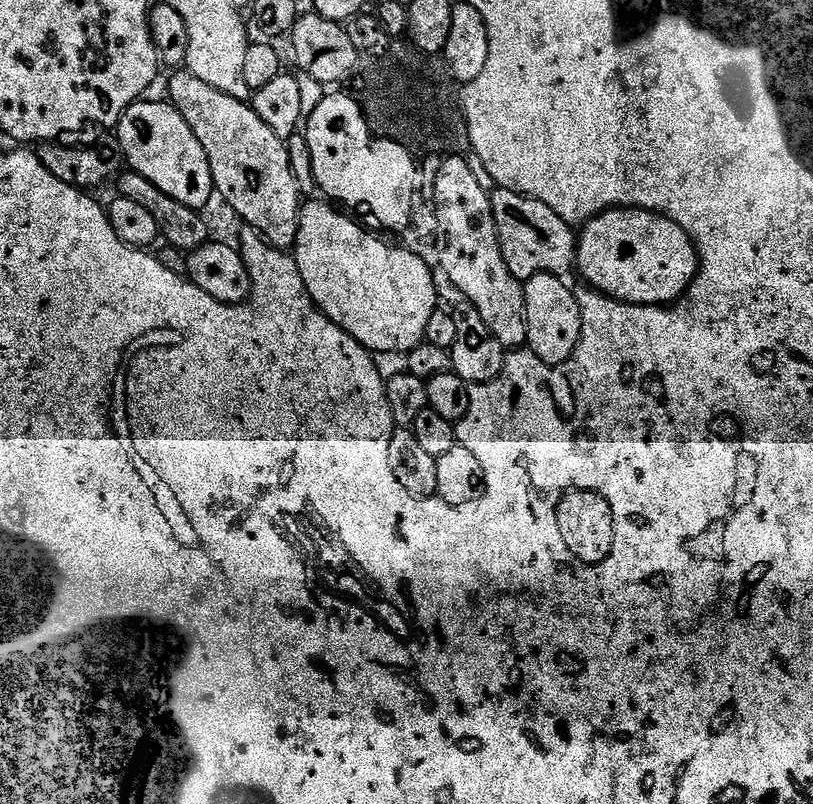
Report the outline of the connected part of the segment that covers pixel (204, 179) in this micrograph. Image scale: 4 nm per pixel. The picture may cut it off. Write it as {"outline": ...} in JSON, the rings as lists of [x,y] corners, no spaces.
{"outline":[[[148,99],[131,104],[114,129],[114,135],[120,139],[118,148],[124,154],[127,167],[154,182],[154,186],[158,186],[162,194],[170,194],[174,202],[204,210],[212,196],[214,200],[214,185],[202,142],[194,138],[194,130],[186,126],[186,118],[182,118],[180,111],[173,108],[171,103],[159,104],[156,100]]]}

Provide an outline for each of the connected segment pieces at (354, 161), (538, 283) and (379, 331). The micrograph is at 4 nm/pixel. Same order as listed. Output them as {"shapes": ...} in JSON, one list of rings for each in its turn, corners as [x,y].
{"shapes":[[[[340,90],[333,92],[336,92],[333,96],[332,93],[325,95],[324,101],[306,120],[312,176],[320,183],[325,192],[323,195],[329,201],[345,209],[353,208],[348,209],[353,213],[373,216],[382,227],[403,233],[403,228],[414,220],[411,211],[414,181],[411,154],[401,147],[369,140],[351,98]]],[[[538,274],[534,278],[523,281],[524,305],[526,306],[526,322],[528,323],[527,347],[539,359],[539,363],[559,366],[572,359],[576,347],[584,336],[585,315],[576,301],[576,293],[564,285],[559,276]]],[[[312,200],[309,204],[307,201],[301,207],[300,229],[294,248],[294,259],[306,282],[310,298],[320,311],[326,313],[338,327],[346,330],[346,334],[353,336],[369,352],[407,354],[414,351],[418,345],[425,343],[432,315],[438,311],[436,279],[432,276],[432,271],[421,256],[416,256],[403,246],[395,248],[394,245],[379,240],[374,233],[355,224],[351,215],[320,200]]]]}

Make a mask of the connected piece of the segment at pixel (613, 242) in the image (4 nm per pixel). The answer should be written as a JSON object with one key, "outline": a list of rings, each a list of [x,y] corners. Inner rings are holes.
{"outline":[[[610,208],[578,232],[576,268],[584,275],[583,283],[625,304],[671,305],[687,293],[699,266],[689,232],[670,217],[644,208]]]}

